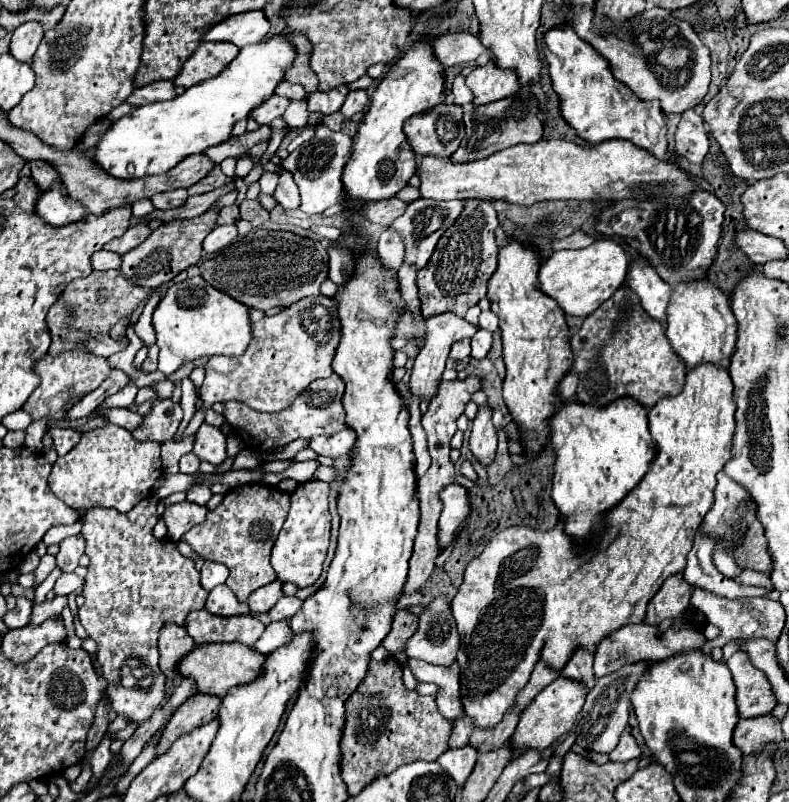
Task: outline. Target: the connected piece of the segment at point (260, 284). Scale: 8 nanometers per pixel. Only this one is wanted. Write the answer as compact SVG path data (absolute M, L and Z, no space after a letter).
M253 229L243 239L233 243L231 247L217 253L213 259L207 259L199 265L201 277L213 285L215 289L231 295L251 309L269 311L271 307L289 307L303 297L319 295L321 283L329 277L329 255L325 241L315 241L309 237L299 237L287 231L269 231L269 229Z

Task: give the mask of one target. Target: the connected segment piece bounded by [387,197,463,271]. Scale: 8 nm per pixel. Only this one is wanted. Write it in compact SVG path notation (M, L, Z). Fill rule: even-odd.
M417 199L413 203L407 205L405 213L401 217L397 217L387 229L397 231L403 237L405 243L405 261L409 265L413 265L417 271L423 269L439 241L439 237L443 235L443 231L455 223L455 219L459 217L463 209L463 201L433 201L433 199ZM443 213L443 215L441 215Z

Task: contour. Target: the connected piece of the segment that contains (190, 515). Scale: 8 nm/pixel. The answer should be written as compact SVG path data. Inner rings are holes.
M187 501L169 505L163 513L163 519L169 529L169 539L179 541L191 527L203 523L207 513L209 513L209 509L205 505L199 507L195 503L187 503Z

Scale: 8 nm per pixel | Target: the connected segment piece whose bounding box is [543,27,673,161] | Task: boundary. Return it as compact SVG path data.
M555 27L547 31L543 53L549 65L553 89L561 99L561 113L579 137L589 143L627 139L637 147L651 151L659 159L673 161L673 153L667 151L667 129L659 103L643 101L633 95L625 83L619 83L611 71L611 65L589 43L579 39L571 27Z

